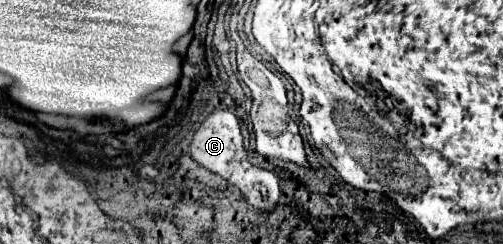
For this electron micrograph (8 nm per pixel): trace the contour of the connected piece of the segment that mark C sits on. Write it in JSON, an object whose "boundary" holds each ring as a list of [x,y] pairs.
{"boundary":[[[213,110],[205,122],[199,126],[199,130],[195,132],[193,140],[191,140],[191,158],[201,164],[203,168],[207,168],[213,174],[223,176],[225,180],[229,180],[233,186],[237,186],[241,190],[241,194],[247,198],[247,202],[259,210],[273,210],[281,190],[279,190],[279,180],[273,172],[257,168],[247,160],[247,152],[243,148],[243,136],[241,136],[241,128],[239,128],[239,120],[233,112],[229,110]]]}

